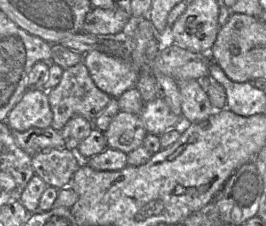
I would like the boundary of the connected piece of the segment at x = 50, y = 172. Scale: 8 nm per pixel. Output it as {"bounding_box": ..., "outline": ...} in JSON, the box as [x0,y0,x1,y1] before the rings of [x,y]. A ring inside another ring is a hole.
{"bounding_box":[31,147,83,190],"outline":[[[66,147],[39,152],[32,156],[31,161],[35,174],[47,185],[59,190],[71,184],[75,172],[83,162],[76,150]]]}

